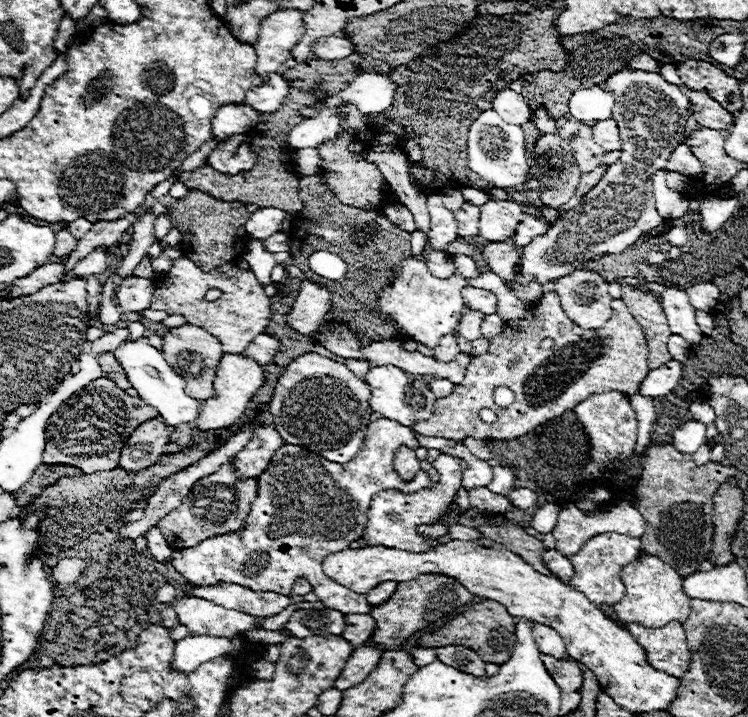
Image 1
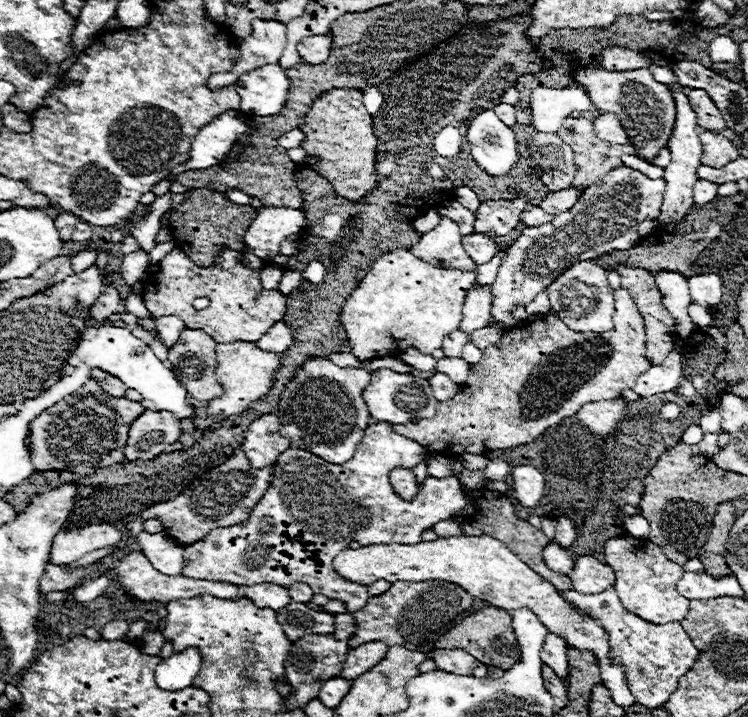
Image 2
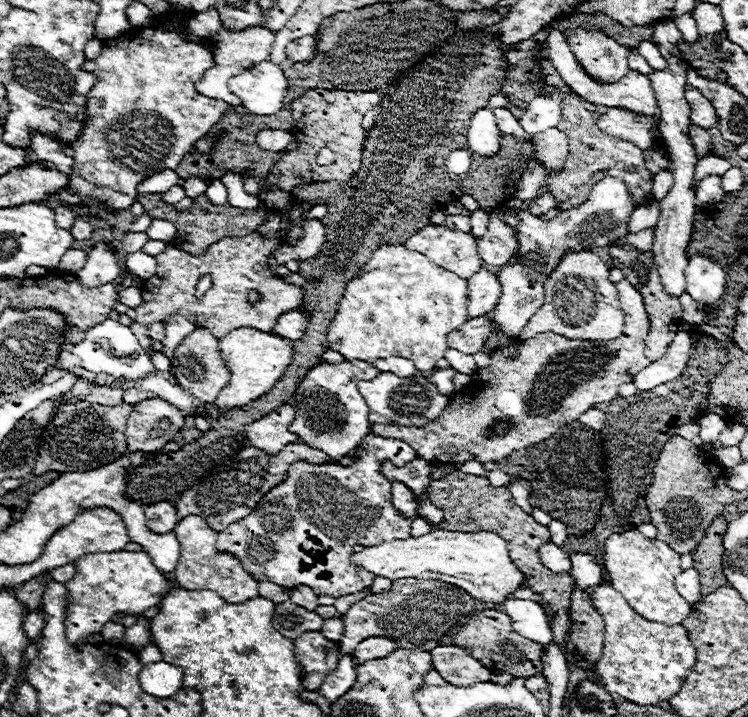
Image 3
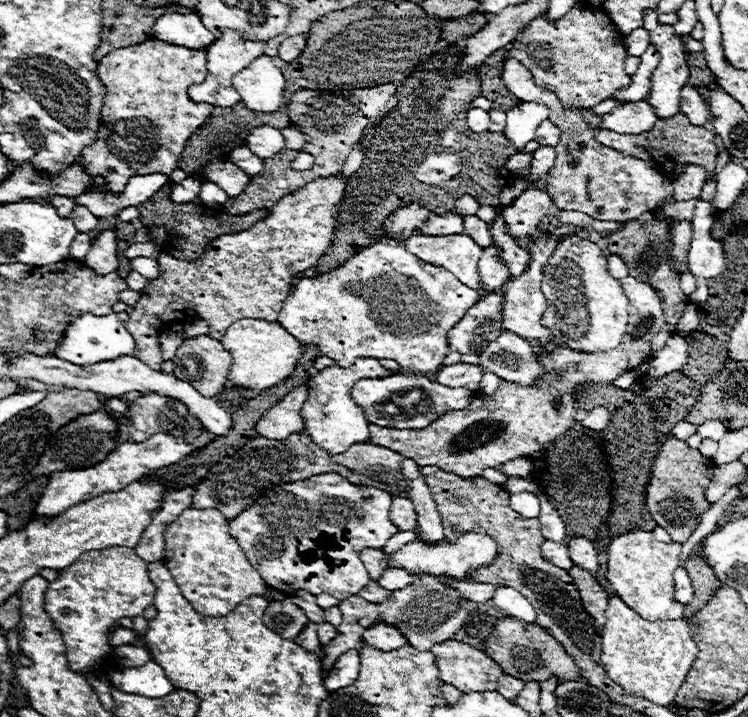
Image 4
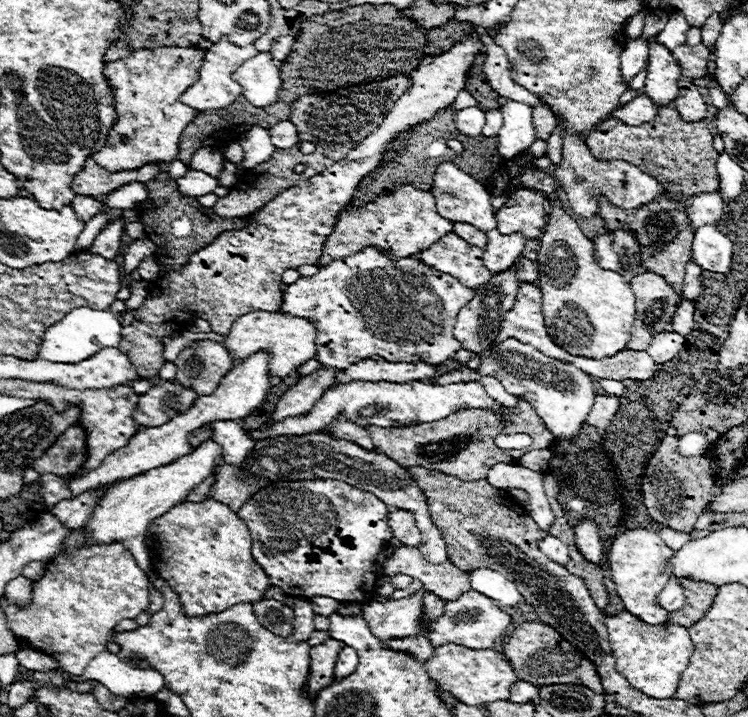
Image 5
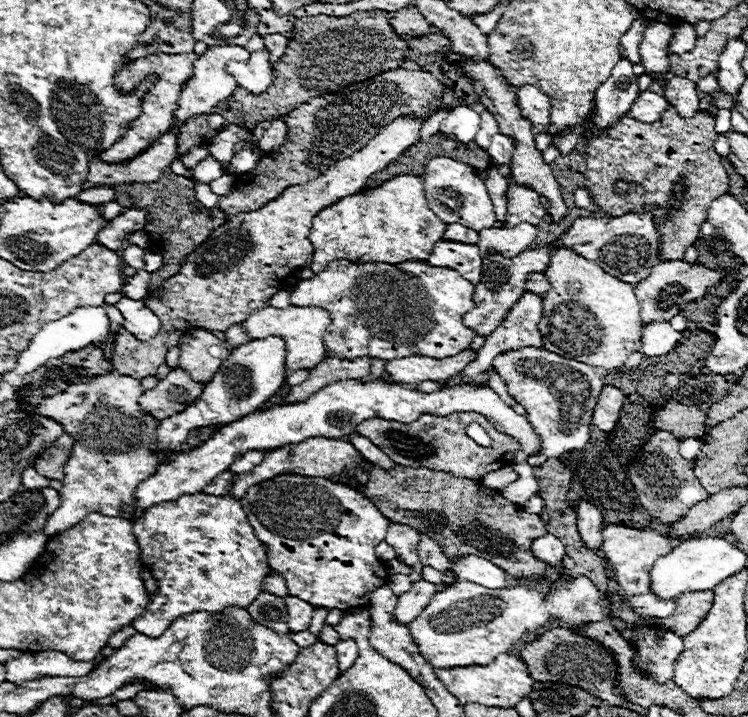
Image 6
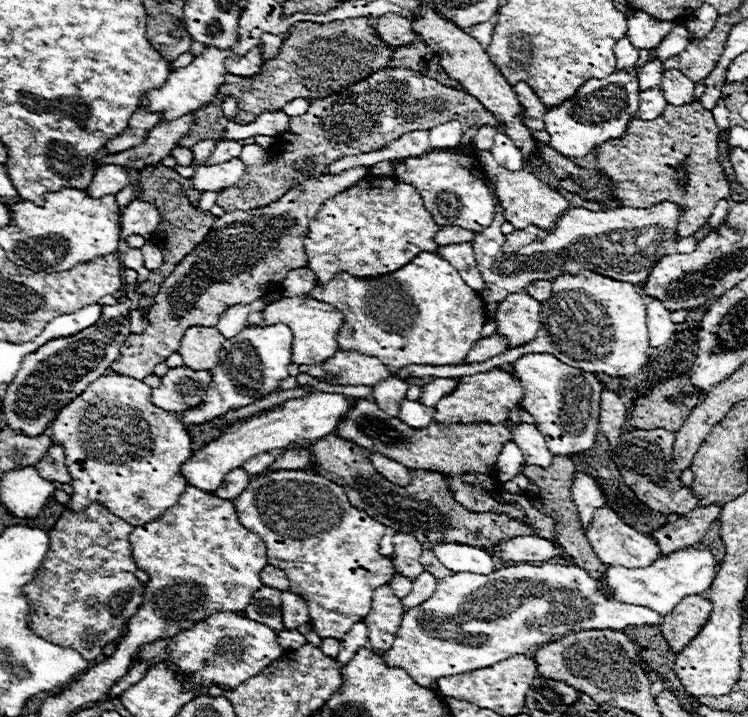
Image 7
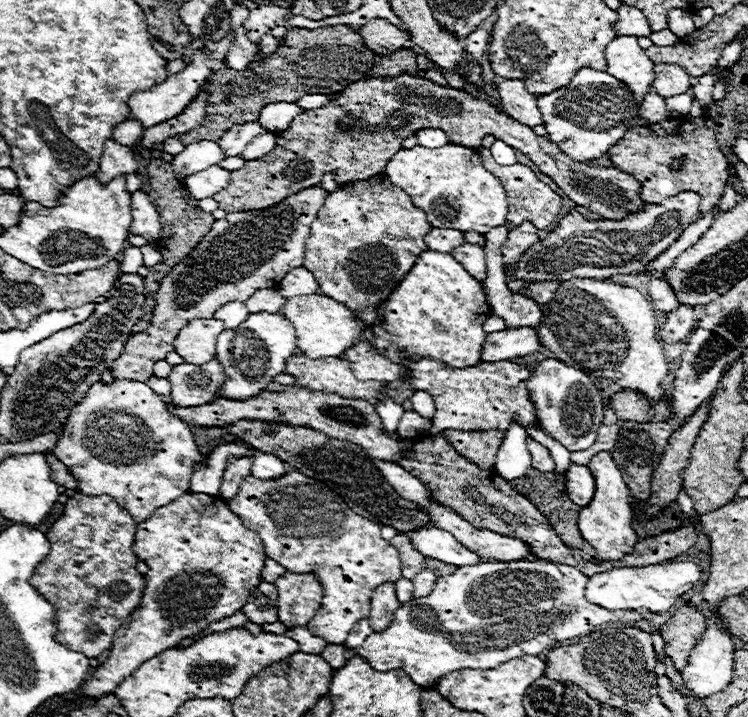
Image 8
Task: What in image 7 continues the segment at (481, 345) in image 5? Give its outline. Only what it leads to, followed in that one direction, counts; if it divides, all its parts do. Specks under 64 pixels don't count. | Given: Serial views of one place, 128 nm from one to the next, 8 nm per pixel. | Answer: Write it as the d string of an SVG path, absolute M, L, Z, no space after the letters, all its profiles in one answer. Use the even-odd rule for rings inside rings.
M484 174L484 181L496 199L496 215L490 228L478 232L474 236L474 250L476 262L482 272L486 286L480 290L484 300L486 318L492 320L496 316L498 304L514 292L524 290L530 282L538 278L554 280L562 272L576 274L578 270L594 270L598 274L606 274L608 278L618 278L620 282L634 282L640 284L648 278L650 270L662 256L676 252L676 238L674 230L678 224L678 206L672 202L662 202L652 208L616 208L608 212L592 212L586 208L572 208L566 212L556 230L550 232L542 242L528 244L526 248L504 254L502 252L502 232L500 224L505 222L503 208L495 193L495 187Z

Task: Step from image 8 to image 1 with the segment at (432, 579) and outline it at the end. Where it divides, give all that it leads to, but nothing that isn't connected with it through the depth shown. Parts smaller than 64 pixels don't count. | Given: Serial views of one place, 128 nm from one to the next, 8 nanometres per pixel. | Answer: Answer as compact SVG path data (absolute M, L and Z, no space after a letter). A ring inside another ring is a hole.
M360 646L354 650L354 654L348 658L342 674L334 682L336 690L348 690L356 684L360 684L380 662L380 650L370 648L370 646Z

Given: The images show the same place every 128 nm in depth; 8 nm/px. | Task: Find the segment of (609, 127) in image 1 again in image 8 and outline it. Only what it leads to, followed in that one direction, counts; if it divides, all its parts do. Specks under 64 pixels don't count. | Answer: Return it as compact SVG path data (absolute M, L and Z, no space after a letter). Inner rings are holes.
M654 90L648 92L638 108L638 116L648 120L648 122L660 122L662 118L670 118L668 110L666 110L666 102L660 94L656 94Z

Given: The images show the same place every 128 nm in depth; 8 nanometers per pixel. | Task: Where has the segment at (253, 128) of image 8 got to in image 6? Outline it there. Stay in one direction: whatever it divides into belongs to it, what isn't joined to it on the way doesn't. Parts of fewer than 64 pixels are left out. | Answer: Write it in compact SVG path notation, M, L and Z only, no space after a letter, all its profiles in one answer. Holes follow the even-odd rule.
M208 156L206 160L202 160L198 166L194 166L188 172L188 178L192 182L202 182L202 184L210 184L212 180L216 180L220 176L222 176L222 168L220 168L220 164L212 156Z

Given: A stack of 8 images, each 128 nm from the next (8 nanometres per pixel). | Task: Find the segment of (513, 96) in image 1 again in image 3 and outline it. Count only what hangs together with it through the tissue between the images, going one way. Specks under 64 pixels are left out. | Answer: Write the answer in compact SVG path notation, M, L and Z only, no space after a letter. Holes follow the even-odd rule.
M494 108L492 110L494 116L498 118L498 128L502 130L502 134L514 134L514 136L524 136L525 140L531 141L532 135L526 133L520 128L518 120L512 116L512 112L508 108Z

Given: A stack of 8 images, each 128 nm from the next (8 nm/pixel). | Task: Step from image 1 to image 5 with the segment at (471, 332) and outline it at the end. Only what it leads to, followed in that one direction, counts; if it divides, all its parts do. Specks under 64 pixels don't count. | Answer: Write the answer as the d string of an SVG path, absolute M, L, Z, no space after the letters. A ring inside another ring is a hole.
M498 230L488 232L488 244L482 248L484 266L490 274L498 274L516 264L518 256L524 250L526 240L520 234L498 234Z

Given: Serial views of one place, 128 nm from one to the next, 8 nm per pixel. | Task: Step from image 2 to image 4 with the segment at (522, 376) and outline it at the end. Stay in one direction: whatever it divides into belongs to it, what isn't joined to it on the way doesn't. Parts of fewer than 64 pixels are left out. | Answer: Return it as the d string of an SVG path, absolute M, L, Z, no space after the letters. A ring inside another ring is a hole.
M632 276L622 278L620 284L630 300L630 324L626 326L626 336L616 350L576 352L568 346L560 346L554 352L546 352L540 342L534 342L534 354L546 372L538 388L520 386L500 378L498 390L492 396L476 390L468 408L450 410L422 430L390 430L384 426L370 426L370 442L386 446L406 458L414 458L420 466L452 470L462 478L480 476L486 468L506 464L540 450L546 442L552 442L574 426L574 416L580 408L576 388L580 384L610 384L620 374L630 372L644 362L650 354L650 340L664 324L660 298L648 284L638 282Z

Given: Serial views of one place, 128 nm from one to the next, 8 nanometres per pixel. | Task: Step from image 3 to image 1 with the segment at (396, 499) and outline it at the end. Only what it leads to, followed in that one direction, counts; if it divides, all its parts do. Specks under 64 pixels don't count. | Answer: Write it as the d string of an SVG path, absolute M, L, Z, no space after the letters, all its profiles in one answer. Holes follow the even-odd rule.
M400 446L394 454L394 468L402 478L414 478L414 474L420 470L420 460L416 458L414 450Z

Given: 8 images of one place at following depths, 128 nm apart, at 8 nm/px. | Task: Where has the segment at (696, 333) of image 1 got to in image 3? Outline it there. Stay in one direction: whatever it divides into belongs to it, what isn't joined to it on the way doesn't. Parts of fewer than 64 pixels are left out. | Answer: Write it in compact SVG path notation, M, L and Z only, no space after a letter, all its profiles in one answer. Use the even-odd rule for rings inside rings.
M662 20L654 24L654 38L652 42L656 46L660 46L660 54L666 58L668 62L668 70L656 70L650 74L650 80L654 82L654 92L658 98L658 106L662 110L662 124L660 124L660 132L664 138L664 146L670 154L670 166L668 170L674 176L674 186L670 188L670 192L660 200L660 220L654 232L654 264L658 268L658 276L660 282L664 286L664 292L678 298L686 292L686 278L684 278L684 268L688 264L686 258L686 246L690 242L692 236L692 222L694 222L694 198L696 198L696 190L694 190L694 168L698 162L694 144L690 142L690 104L684 98L686 92L686 68L688 64L680 58L676 44L678 40L682 40L682 34L678 32L676 24L672 20Z

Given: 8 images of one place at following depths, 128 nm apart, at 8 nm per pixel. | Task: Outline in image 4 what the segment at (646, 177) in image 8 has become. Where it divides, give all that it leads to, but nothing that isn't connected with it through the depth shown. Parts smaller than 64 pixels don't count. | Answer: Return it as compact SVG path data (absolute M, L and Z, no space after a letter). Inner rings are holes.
M676 114L674 118L670 118L670 122L658 120L654 130L650 130L650 134L630 136L630 134L614 134L614 132L608 132L602 128L596 128L594 132L596 132L598 142L602 142L604 146L614 146L614 150L622 150L622 154L634 154L634 156L642 158L644 162L650 162L650 166L654 166L660 174L670 174L674 178L678 178L688 164L704 166L708 170L708 178L710 178L714 172L714 166L716 166L718 148L714 144L714 134L710 130L706 130L704 126L690 124L684 114ZM642 214L640 218L630 220L626 224L626 228L616 230L616 232L610 234L608 252L622 256L622 260L626 260L628 274L634 276L640 282L650 284L658 292L658 296L662 298L662 310L664 310L666 326L663 326L660 332L653 338L650 358L674 334L674 329L669 331L667 326L672 327L678 324L678 320L680 320L680 316L682 316L682 312L686 310L686 304L688 304L688 298L680 290L678 276L674 276L672 270L670 270L670 266L668 266L668 248L670 248L670 242L668 242L668 222L656 222L654 214Z

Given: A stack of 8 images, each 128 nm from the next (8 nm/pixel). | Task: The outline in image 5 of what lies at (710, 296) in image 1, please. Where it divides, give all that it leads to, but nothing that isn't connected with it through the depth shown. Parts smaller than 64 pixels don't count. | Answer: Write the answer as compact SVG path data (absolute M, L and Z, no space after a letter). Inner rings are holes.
M704 224L694 230L692 260L702 270L726 274L732 264L732 242L714 224Z

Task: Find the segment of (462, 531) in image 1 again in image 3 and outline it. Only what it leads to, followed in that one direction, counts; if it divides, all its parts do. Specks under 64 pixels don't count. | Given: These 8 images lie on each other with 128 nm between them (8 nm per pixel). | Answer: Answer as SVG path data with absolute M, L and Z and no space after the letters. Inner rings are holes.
M427 493L422 495L422 499L418 502L417 506L418 516L422 518L428 518L436 528L442 524L442 512L430 502L430 498Z

